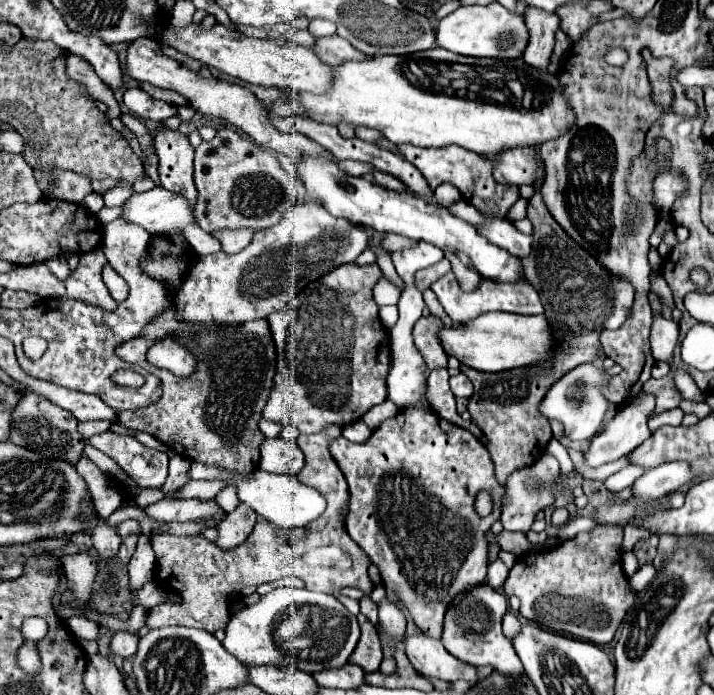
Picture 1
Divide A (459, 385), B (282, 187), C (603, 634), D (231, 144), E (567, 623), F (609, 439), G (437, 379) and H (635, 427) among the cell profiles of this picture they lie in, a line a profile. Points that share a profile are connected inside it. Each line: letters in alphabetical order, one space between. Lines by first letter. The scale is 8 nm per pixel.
A
B D
C E
F H
G

